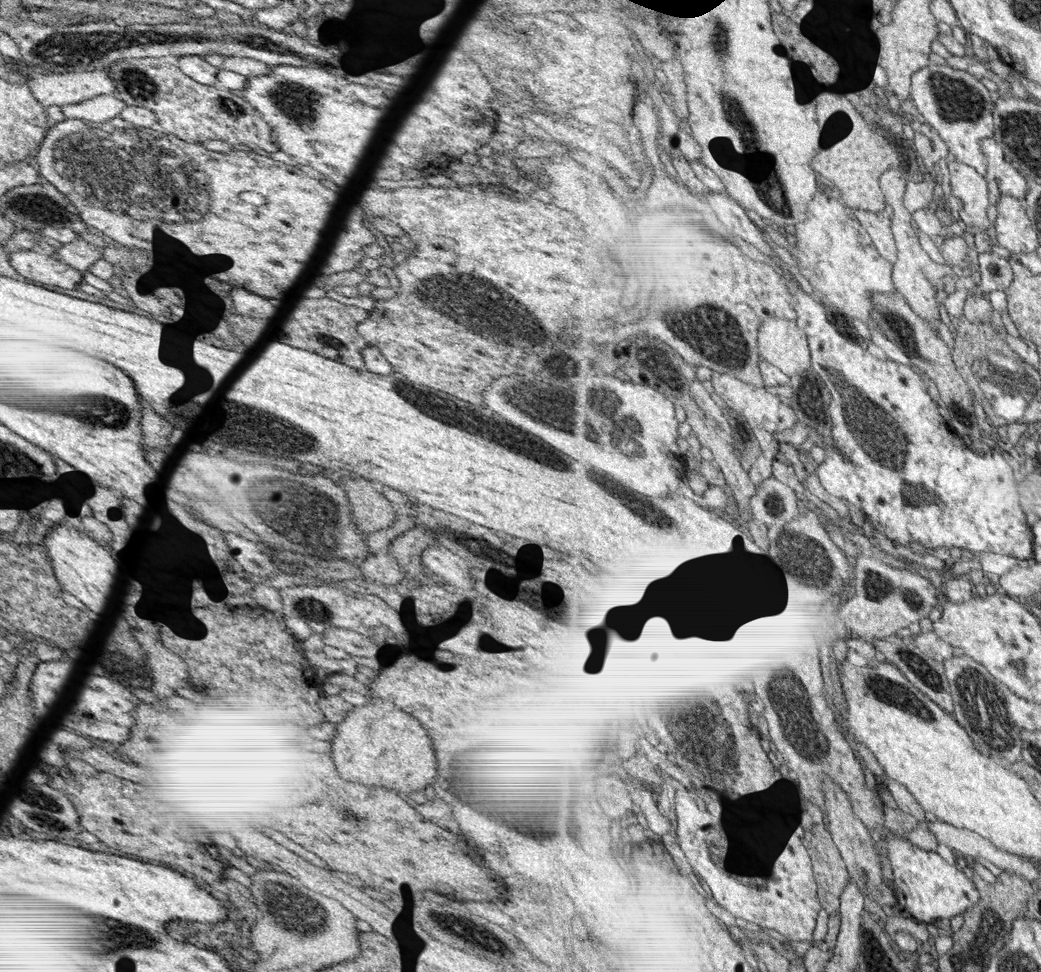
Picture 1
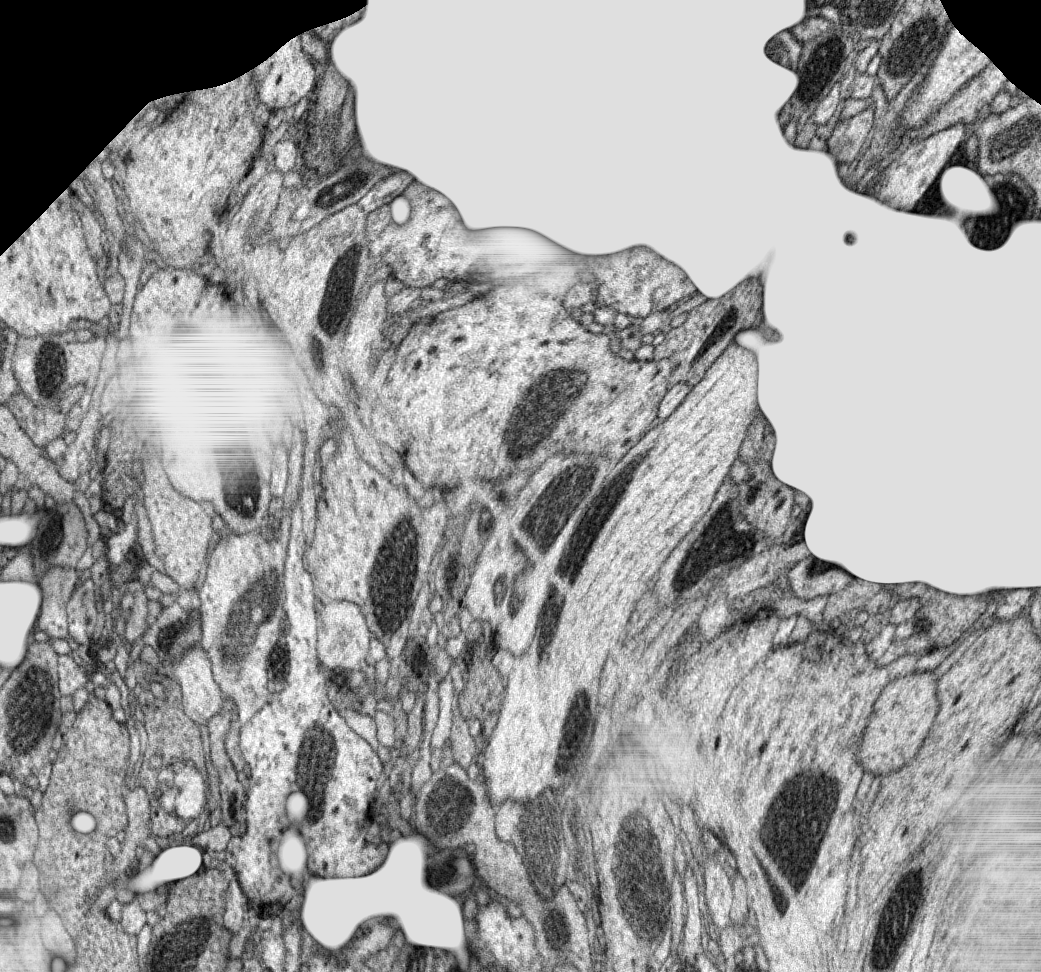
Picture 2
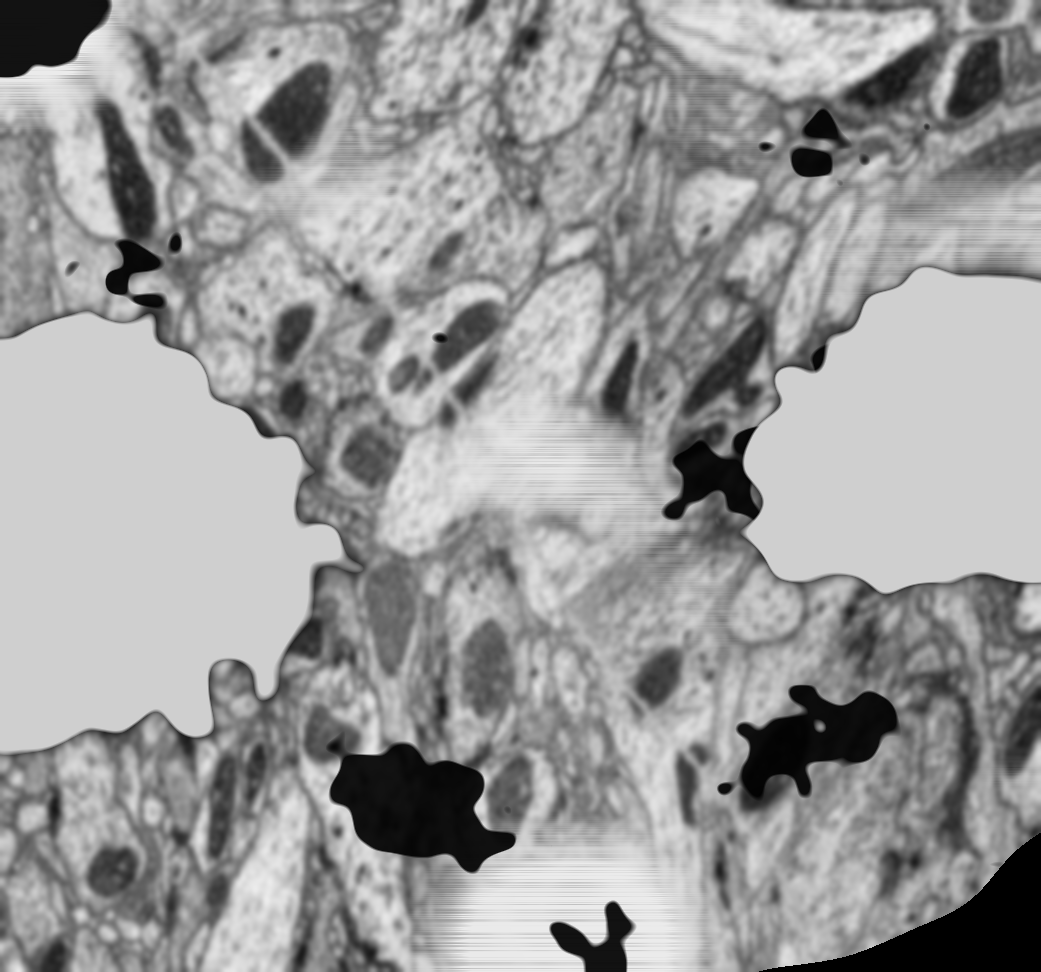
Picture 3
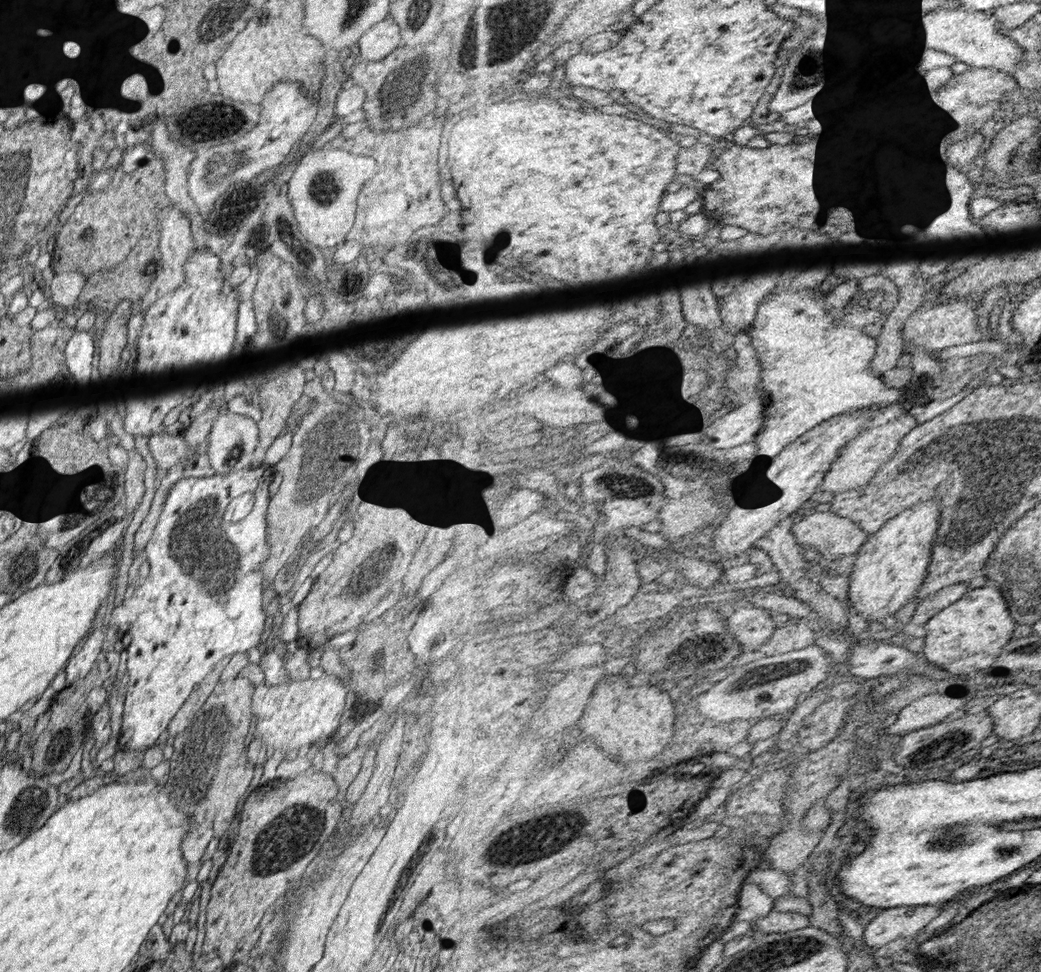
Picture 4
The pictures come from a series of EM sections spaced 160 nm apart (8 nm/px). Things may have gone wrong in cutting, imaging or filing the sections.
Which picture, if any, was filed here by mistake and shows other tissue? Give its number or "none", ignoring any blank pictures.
none

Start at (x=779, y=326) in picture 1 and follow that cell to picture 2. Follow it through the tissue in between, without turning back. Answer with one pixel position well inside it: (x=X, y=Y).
(x=343, y=639)

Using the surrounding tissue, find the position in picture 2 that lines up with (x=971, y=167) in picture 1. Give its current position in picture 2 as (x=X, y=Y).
(x=69, y=606)

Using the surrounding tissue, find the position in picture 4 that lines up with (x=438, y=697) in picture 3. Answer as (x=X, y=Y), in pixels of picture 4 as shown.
(x=304, y=577)

